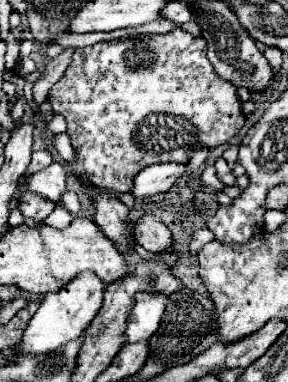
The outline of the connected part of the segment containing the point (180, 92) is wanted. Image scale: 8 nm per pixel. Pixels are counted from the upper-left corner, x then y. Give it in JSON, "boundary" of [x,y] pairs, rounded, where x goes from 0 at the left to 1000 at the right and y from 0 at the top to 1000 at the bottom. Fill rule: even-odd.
{"boundary":[[[601,76],[587,86],[535,92],[476,92],[441,102],[399,102],[399,107],[358,107],[295,128],[267,128],[253,139],[253,160],[233,175],[226,196],[177,228],[170,238],[170,270],[184,280],[184,296],[205,296],[233,317],[233,353],[247,364],[247,380],[260,390],[260,427],[247,432],[247,448],[260,463],[302,463],[323,484],[385,495],[399,505],[455,505],[462,495],[462,463],[497,437],[517,437],[531,427],[649,427],[663,406],[698,385],[760,385],[788,374],[809,353],[823,353],[851,322],[851,306],[837,296],[837,264],[823,254],[823,228],[795,212],[774,212],[740,186],[726,154],[719,154],[719,113],[705,97],[670,97],[642,86],[635,76]]]}

